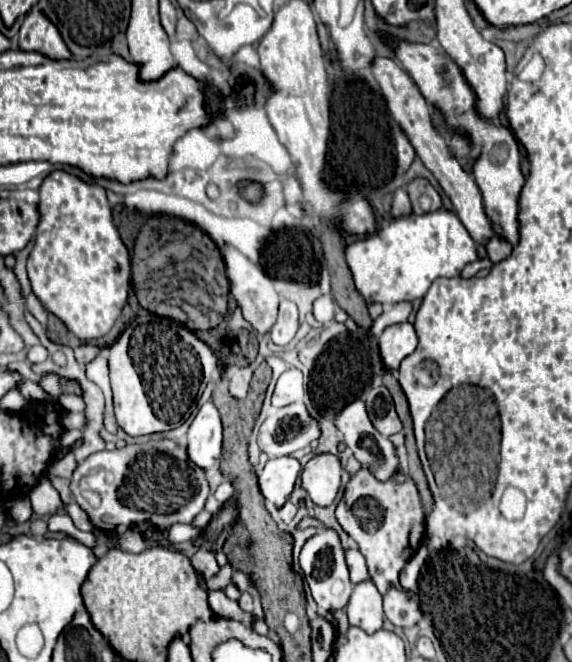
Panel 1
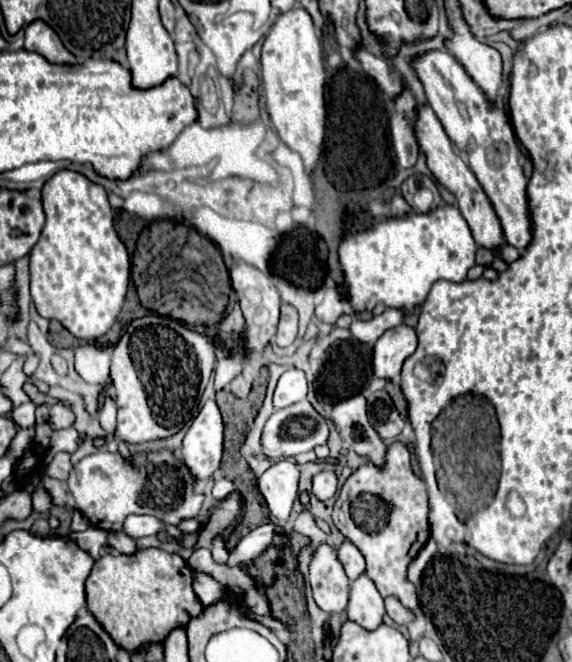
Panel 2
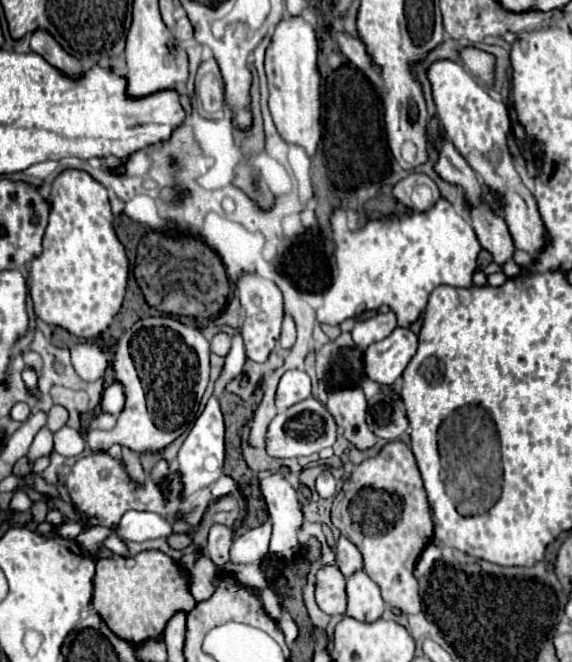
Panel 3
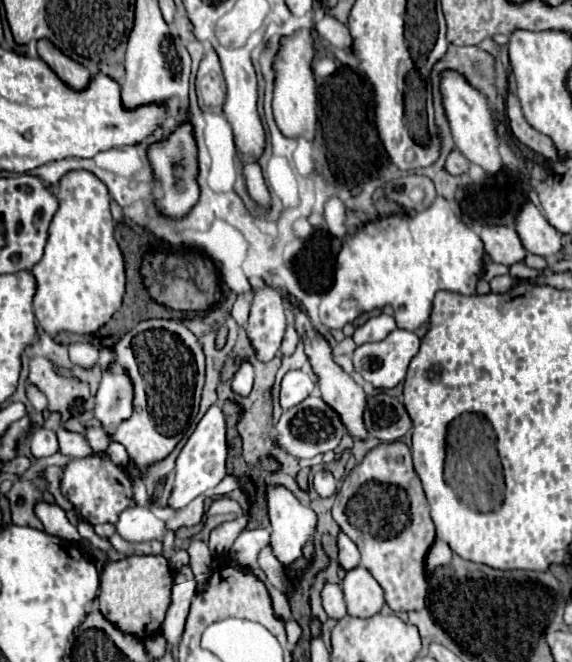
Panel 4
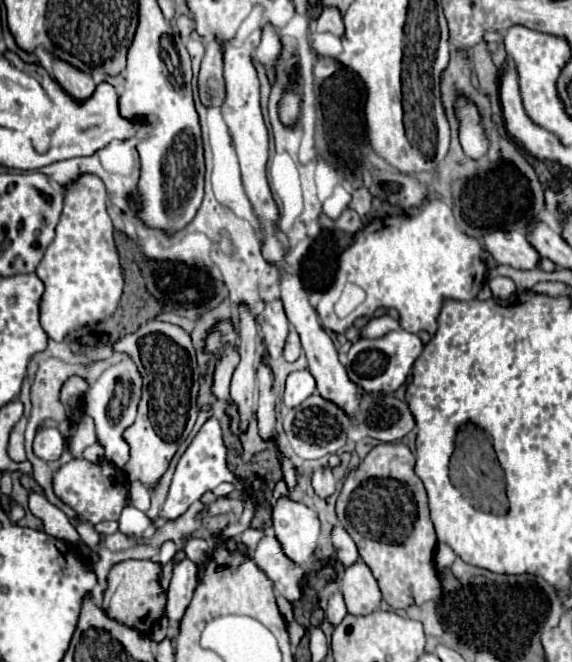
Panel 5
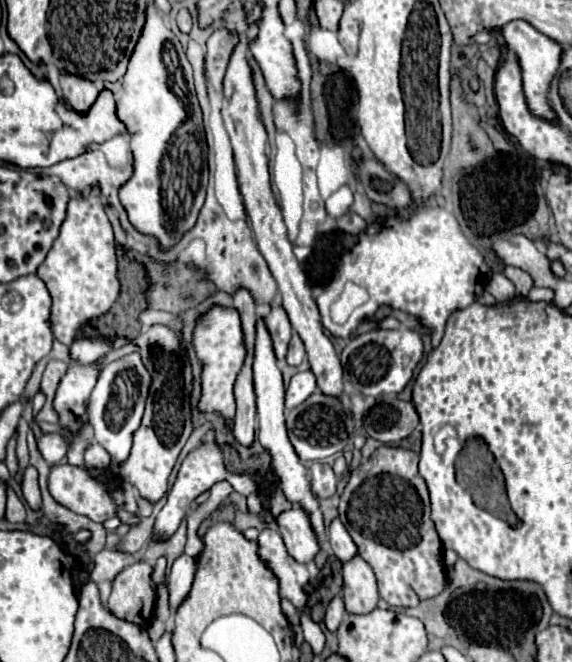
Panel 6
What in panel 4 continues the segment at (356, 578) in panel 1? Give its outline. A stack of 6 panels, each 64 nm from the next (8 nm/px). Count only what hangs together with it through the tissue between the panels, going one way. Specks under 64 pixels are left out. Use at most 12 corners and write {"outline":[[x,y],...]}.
{"outline":[[344,532],[338,534],[338,560],[344,570],[360,564],[360,552]]}

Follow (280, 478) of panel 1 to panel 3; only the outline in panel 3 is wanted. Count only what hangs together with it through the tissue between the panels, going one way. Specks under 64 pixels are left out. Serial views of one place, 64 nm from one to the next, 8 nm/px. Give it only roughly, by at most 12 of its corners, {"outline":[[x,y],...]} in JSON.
{"outline":[[286,468],[260,480],[272,520],[270,556],[300,552],[304,512]]}

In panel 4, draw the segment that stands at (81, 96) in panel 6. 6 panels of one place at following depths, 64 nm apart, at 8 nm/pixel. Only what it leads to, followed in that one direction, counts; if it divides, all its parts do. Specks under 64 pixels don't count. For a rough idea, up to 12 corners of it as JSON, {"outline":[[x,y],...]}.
{"outline":[[48,40],[38,42],[42,60],[64,84],[82,92],[92,76]]}

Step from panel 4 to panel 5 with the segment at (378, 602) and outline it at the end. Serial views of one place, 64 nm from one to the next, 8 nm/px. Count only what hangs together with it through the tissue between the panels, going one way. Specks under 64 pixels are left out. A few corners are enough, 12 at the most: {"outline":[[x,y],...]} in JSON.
{"outline":[[364,560],[344,570],[348,614],[370,614],[382,600]]}

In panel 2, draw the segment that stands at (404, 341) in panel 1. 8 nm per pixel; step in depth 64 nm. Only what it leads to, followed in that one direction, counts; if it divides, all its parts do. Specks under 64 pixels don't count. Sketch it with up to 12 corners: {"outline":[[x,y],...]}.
{"outline":[[414,328],[384,332],[372,350],[372,372],[392,380],[416,350]]}

